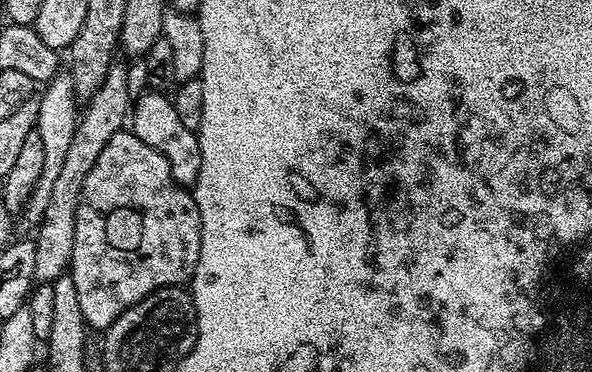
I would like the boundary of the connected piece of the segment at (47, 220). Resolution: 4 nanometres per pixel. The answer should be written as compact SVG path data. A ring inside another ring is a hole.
M115 60L108 68L108 76L104 76L104 84L85 103L81 111L76 132L72 132L72 144L68 148L64 165L60 167L57 180L52 183L52 196L48 200L48 208L44 208L42 221L37 223L38 235L33 239L36 244L36 279L53 280L67 273L70 269L72 244L76 232L76 216L80 192L84 188L84 180L88 180L88 172L92 172L92 164L96 164L100 152L104 152L104 144L116 136L127 125L132 113L132 97L128 90L127 63Z

